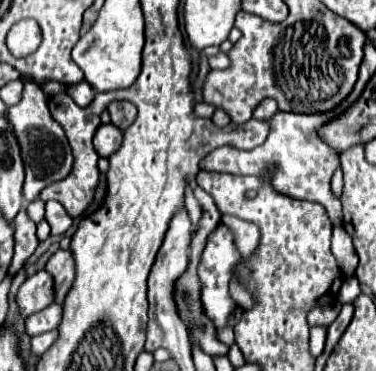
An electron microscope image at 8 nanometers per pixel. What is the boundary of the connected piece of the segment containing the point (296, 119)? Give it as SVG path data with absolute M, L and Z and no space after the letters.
M278 111L270 119L270 135L264 145L260 145L252 151L218 147L212 153L208 153L204 157L204 161L200 161L200 169L228 171L228 173L240 173L240 175L260 175L266 171L266 167L274 165L272 185L276 191L290 195L294 199L320 203L326 209L332 223L338 224L342 221L342 204L332 193L330 177L332 177L336 165L340 165L340 161L338 161L338 155L334 153L334 149L330 149L316 137L316 129L326 121L330 121L328 113L304 115L304 113Z

